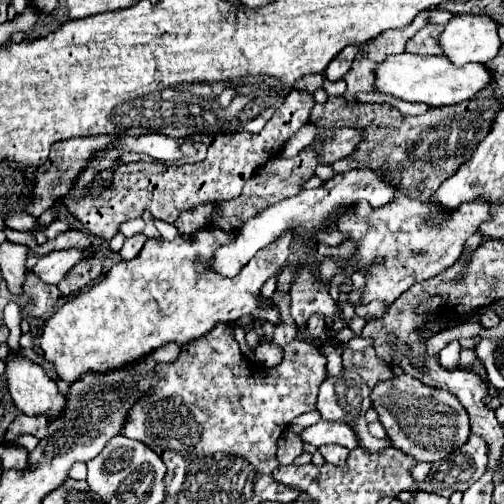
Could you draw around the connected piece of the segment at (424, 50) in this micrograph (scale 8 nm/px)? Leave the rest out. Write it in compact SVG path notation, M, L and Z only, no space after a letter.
M428 24L426 28L422 28L416 36L412 36L412 38L406 42L406 52L410 52L410 54L420 54L420 56L440 54L438 38L440 38L440 32L442 32L442 30L444 30L444 26Z

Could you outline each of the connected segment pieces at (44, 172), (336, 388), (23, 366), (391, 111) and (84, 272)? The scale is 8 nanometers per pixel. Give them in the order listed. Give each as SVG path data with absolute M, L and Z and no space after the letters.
M110 134L106 136L86 136L86 138L70 138L70 140L60 140L52 146L48 160L36 168L36 188L30 196L28 208L26 212L32 216L40 216L44 210L48 210L54 202L58 202L60 198L64 198L74 182L78 180L78 174L82 174L86 170L86 164L90 164L90 160L94 158L94 152L102 152L110 146Z
M354 374L352 378L344 378L344 376L334 376L334 378L326 378L320 386L318 392L318 412L322 416L322 420L336 420L336 422L344 422L350 424L350 428L354 428L356 436L358 436L358 446L364 452L382 452L384 448L392 446L390 438L372 438L368 434L368 422L364 418L366 410L370 408L370 388L366 386L366 382Z
M10 354L6 360L8 390L14 406L26 416L46 416L48 422L60 416L66 408L66 398L60 394L56 382L44 372L42 366Z
M328 96L324 104L316 104L312 108L310 118L356 118L354 128L362 130L362 142L356 152L352 152L346 160L332 164L334 174L354 168L376 168L387 174L386 180L404 196L428 200L436 188L472 156L478 142L490 132L496 112L500 112L500 100L466 100L456 106L432 108L424 116L404 116L398 108L386 102L348 104L344 96Z
M100 258L82 260L78 266L74 266L64 276L64 280L58 284L58 290L62 292L62 296L70 296L70 294L76 294L76 292L84 290L86 286L94 284L100 276L102 276L102 260Z

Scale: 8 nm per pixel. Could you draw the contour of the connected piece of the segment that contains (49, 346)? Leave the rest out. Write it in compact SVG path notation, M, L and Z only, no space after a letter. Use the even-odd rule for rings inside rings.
M216 228L198 230L194 242L188 242L182 236L172 242L150 238L134 260L114 264L96 286L68 298L56 314L46 320L40 336L44 360L54 364L56 378L64 384L72 384L86 372L126 368L126 364L144 360L166 342L186 348L196 338L206 336L218 322L226 324L242 316L279 324L278 309L277 312L262 310L260 288L286 264L292 238L280 238L270 244L270 248L258 252L236 278L224 278L208 266L212 252L218 246L228 244L232 238L232 232ZM196 256L204 260L202 276L194 270Z

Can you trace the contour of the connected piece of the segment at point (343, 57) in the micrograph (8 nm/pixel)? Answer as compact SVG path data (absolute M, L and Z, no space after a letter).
M346 46L326 68L324 74L330 81L337 81L342 79L345 74L350 70L352 58L358 54L360 46Z

